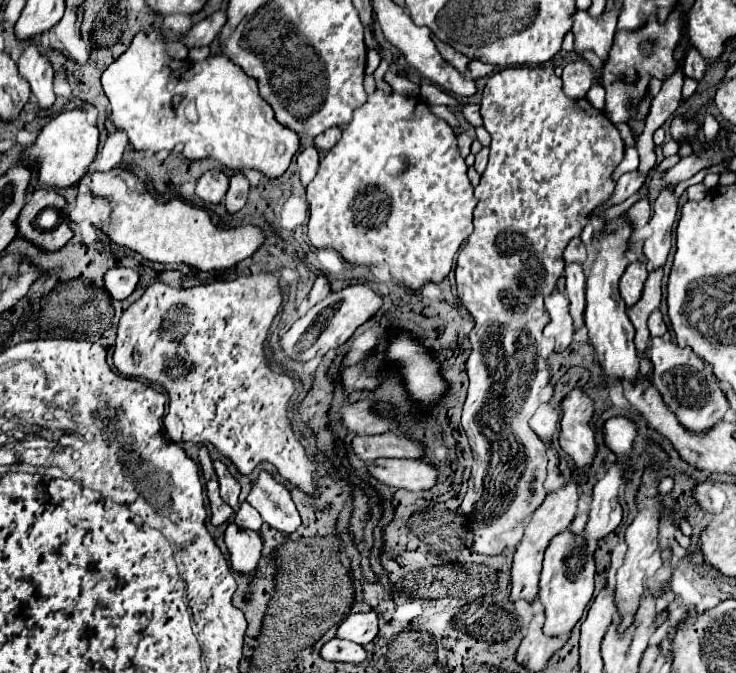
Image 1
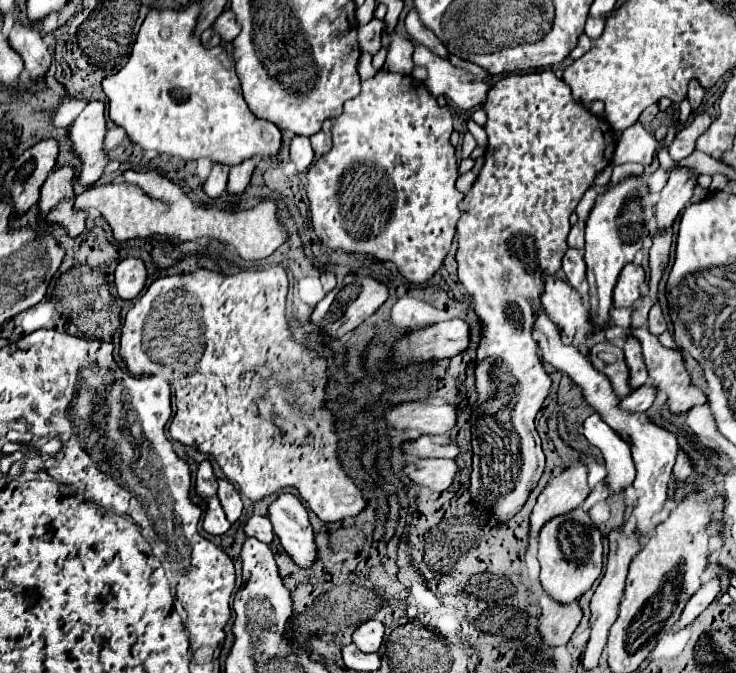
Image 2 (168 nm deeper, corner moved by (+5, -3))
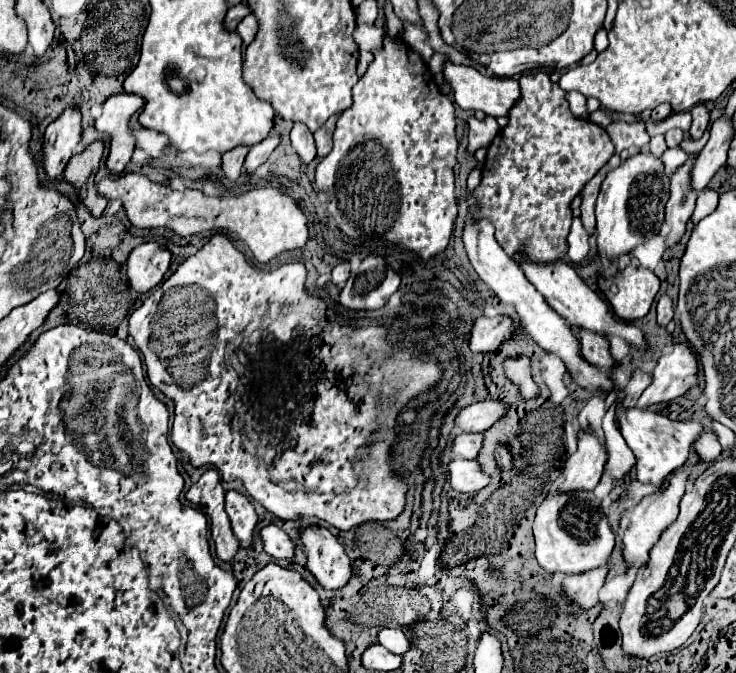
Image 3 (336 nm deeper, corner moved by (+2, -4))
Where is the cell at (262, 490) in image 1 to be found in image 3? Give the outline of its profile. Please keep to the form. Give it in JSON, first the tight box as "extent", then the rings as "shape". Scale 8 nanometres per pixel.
{"extent":[298,527,350,589],"shape":[[[324,527],[300,529],[298,539],[306,553],[306,567],[324,589],[338,589],[350,579],[350,559],[338,539]]]}

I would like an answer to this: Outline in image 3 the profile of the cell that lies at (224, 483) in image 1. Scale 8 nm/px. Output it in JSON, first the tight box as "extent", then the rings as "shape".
{"extent":[226,491,258,547],"shape":[[[226,491],[226,513],[232,521],[232,531],[242,547],[250,547],[252,531],[258,523],[258,515],[246,495],[238,491]]]}

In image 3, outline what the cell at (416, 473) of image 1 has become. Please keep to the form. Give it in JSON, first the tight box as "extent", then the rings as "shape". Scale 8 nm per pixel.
{"extent":[448,459,488,493],"shape":[[[452,459],[448,465],[448,477],[450,487],[460,493],[474,493],[488,485],[488,477],[480,471],[480,465],[476,461]]]}

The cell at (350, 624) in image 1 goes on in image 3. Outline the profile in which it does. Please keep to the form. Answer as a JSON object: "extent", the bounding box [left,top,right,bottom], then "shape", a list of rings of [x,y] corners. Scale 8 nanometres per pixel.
{"extent":[378,629,412,653],"shape":[[[380,629],[378,631],[378,643],[384,645],[392,653],[406,653],[412,647],[412,641],[404,635],[402,629]]]}

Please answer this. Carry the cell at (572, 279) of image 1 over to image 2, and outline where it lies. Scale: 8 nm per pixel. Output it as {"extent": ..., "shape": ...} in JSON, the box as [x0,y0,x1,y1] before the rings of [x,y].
{"extent":[563,248,585,288],"shape":[[[567,248],[565,256],[563,256],[563,270],[565,270],[565,276],[569,280],[569,284],[573,288],[579,288],[579,284],[583,282],[585,278],[585,260],[583,260],[583,254],[581,250],[577,248]]]}

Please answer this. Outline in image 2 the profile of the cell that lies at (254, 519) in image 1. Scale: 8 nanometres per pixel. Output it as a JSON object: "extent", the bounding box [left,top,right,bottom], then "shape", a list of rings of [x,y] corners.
{"extent":[245,516,275,544],"shape":[[[253,516],[247,520],[245,524],[245,534],[251,536],[251,538],[257,538],[265,544],[271,544],[273,538],[275,538],[275,532],[273,532],[273,526],[269,522],[269,518],[265,516]]]}

